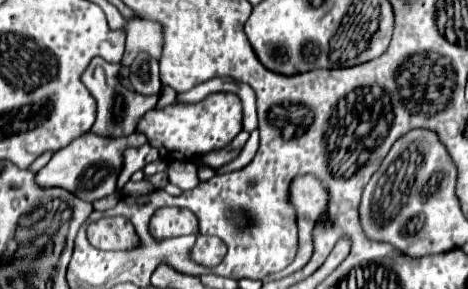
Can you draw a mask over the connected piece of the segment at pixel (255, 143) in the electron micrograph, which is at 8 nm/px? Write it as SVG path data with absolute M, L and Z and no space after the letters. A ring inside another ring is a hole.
M253 131L251 133L251 137L249 137L249 141L247 141L247 145L241 149L241 153L239 153L239 157L235 159L235 161L231 161L231 163L227 163L225 167L221 167L221 169L217 169L217 173L227 173L227 171L235 171L235 169L241 169L241 167L245 167L253 157L255 157L255 153L257 153L257 147L259 147L259 139L257 139L257 131Z

